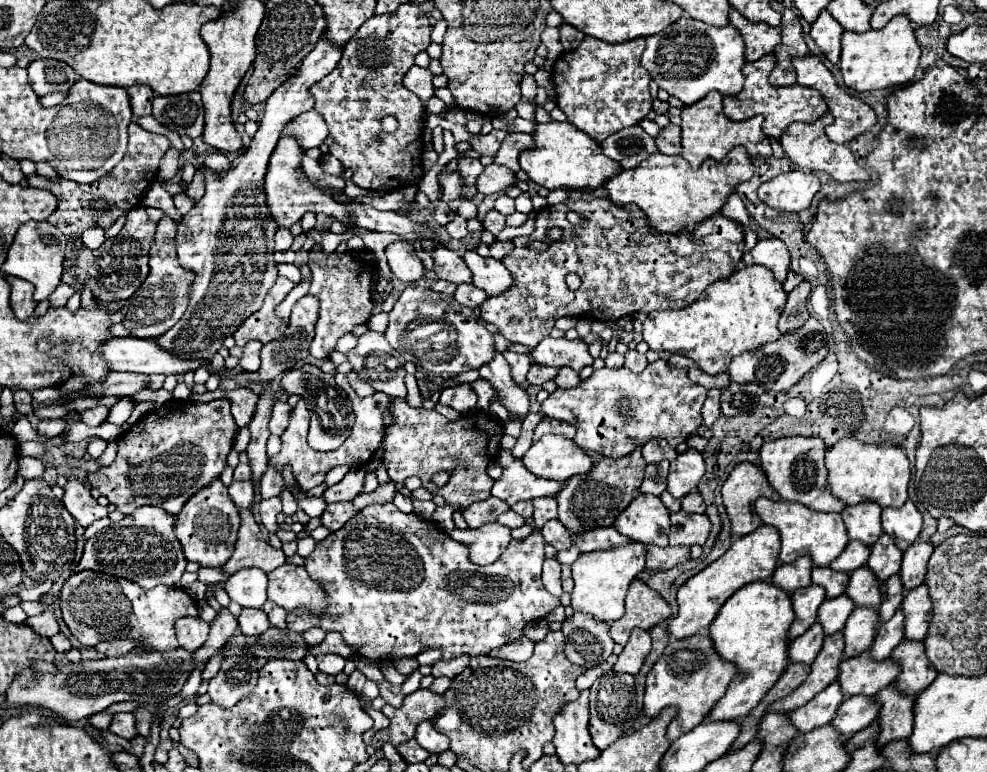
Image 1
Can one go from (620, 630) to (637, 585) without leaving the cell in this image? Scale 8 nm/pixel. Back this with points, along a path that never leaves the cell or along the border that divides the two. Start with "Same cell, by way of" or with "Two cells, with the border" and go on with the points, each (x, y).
Same cell, by way of (626, 619)

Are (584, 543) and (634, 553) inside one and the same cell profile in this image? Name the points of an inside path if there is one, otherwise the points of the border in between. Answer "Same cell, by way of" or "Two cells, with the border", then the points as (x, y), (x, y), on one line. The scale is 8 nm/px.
Two cells, with the border (581, 553), (616, 549), (631, 544), (633, 541)

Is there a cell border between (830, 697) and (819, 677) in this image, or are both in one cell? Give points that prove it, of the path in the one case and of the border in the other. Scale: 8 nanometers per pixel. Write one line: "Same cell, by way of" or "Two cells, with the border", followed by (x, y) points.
Two cells, with the border (787, 713), (800, 708), (800, 706), (804, 706), (816, 694), (819, 694), (824, 688), (827, 688), (832, 682), (836, 681)

